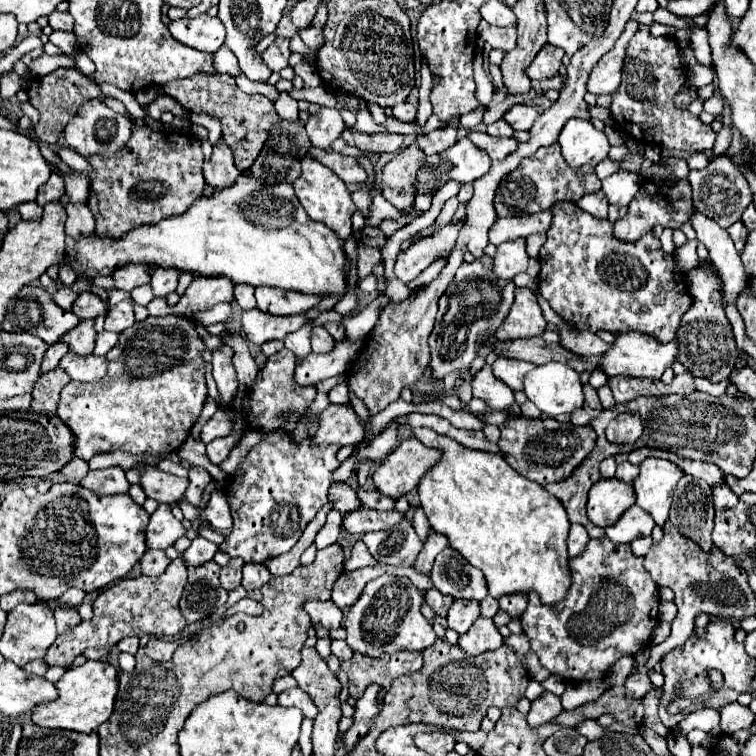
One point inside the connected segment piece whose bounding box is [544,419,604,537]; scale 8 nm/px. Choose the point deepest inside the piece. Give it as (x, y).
(572, 492)

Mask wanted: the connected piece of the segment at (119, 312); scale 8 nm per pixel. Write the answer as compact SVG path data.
M120 301L118 305L110 307L106 313L106 331L114 331L114 333L122 333L124 329L128 329L134 323L134 309L130 301Z

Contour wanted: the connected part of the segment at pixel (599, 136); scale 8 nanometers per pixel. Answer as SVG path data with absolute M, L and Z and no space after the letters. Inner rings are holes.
M572 119L564 125L558 145L564 161L570 167L596 167L608 157L610 143L602 131L598 131L590 121Z

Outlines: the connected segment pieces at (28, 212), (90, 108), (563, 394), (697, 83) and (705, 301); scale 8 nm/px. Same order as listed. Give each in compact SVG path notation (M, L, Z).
M36 201L20 205L20 207L18 207L18 211L20 211L22 219L36 219L36 217L42 217L42 207L40 207Z
M100 99L86 101L78 109L76 117L70 119L64 129L64 139L66 139L68 147L78 151L84 157L96 155L96 153L108 153L108 157L110 157L112 153L116 153L116 149L120 149L120 145L124 145L124 141L128 141L128 137L130 137L130 121L124 115L114 113Z
M546 363L526 373L524 393L542 411L544 417L572 413L584 405L578 373L560 363Z
M694 65L694 67L690 67L690 71L688 71L688 83L690 83L692 87L696 87L696 89L700 89L700 87L704 87L704 85L710 85L712 79L714 79L714 73L712 73L710 67Z
M696 267L688 273L688 293L694 299L694 303L680 319L680 327L676 331L678 339L676 361L682 363L694 377L704 377L708 381L722 381L732 375L740 351L736 347L730 321L726 319L720 293L716 289L720 279L710 271L714 269Z

